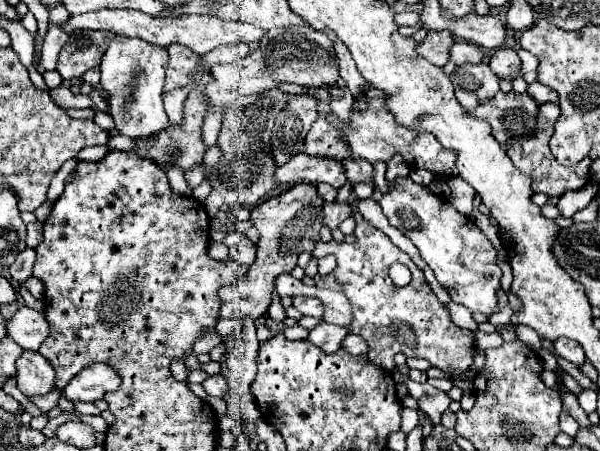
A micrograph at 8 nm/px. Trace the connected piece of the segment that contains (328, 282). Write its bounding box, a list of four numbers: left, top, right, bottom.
[312,221,474,377]

